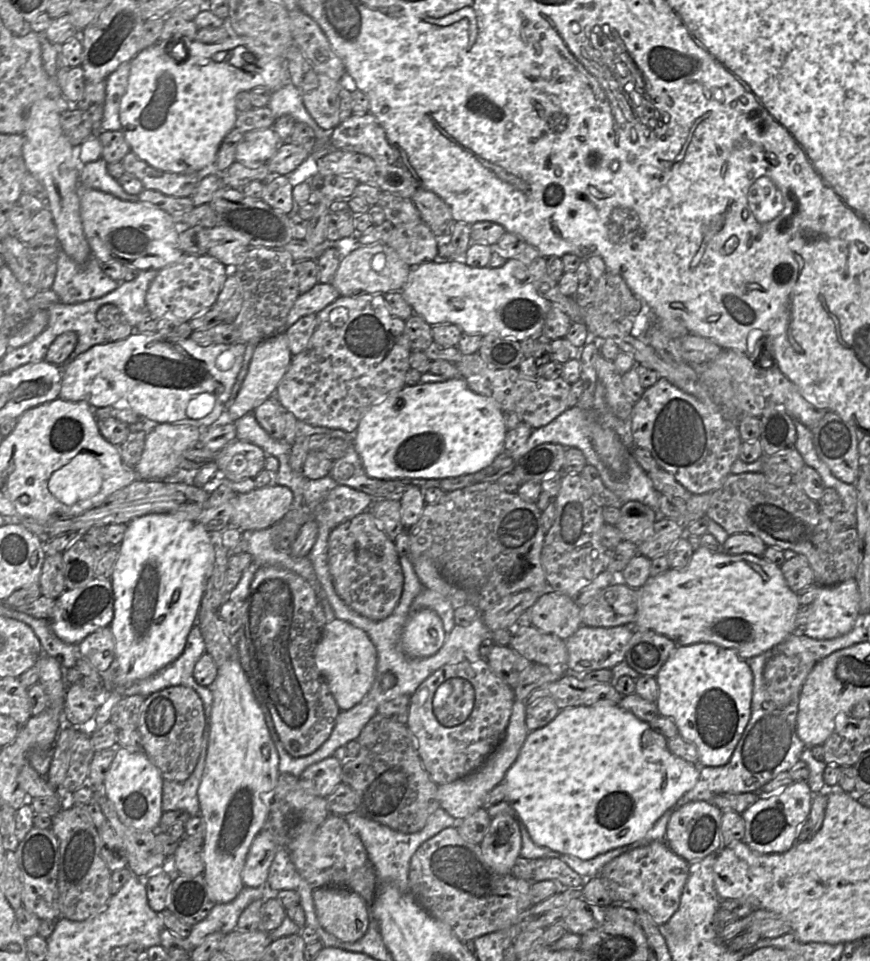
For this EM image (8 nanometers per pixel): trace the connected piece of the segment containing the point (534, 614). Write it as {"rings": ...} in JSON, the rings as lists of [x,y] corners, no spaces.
{"rings":[[[548,591],[529,608],[531,625],[566,640],[582,625],[580,609],[571,597]]]}

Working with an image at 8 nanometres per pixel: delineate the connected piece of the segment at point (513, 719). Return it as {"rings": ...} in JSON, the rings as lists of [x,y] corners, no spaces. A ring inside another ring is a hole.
{"rings":[[[515,700],[505,735],[484,764],[479,769],[463,778],[438,786],[437,798],[440,803],[440,808],[445,810],[456,820],[461,821],[474,811],[484,807],[486,796],[495,786],[503,783],[506,772],[515,762],[529,733],[525,724],[525,718],[525,701]]]}

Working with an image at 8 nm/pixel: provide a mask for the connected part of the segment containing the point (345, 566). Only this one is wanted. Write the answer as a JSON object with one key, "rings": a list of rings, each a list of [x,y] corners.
{"rings":[[[367,510],[333,528],[328,538],[328,566],[337,595],[358,614],[374,621],[387,618],[397,606],[404,576],[394,541]]]}

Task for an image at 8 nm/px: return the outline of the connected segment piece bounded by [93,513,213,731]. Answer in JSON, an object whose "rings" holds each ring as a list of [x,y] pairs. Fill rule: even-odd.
{"rings":[[[168,513],[147,514],[127,524],[123,540],[118,545],[119,556],[112,576],[114,618],[110,625],[115,637],[115,686],[101,700],[93,717],[93,731],[110,721],[113,709],[123,698],[120,688],[155,674],[176,660],[183,652],[187,636],[197,622],[201,599],[213,561],[211,534],[198,521],[178,518]]]}

